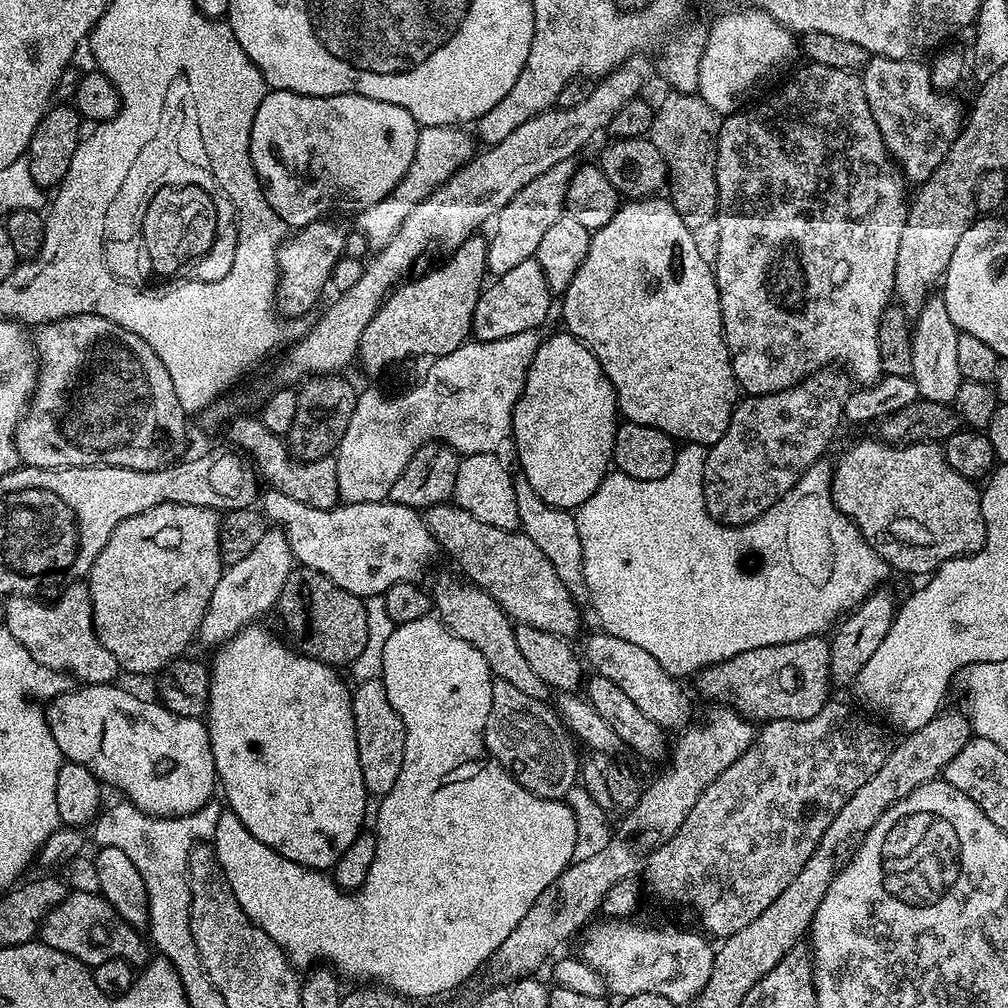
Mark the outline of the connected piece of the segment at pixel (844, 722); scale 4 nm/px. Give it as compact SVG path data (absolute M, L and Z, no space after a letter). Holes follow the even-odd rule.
M829 702L822 706L822 710L818 710L818 714L814 714L814 718L806 718L805 720L770 720L763 725L764 728L755 733L752 744L743 752L740 757L727 768L717 780L708 786L705 792L698 798L698 802L694 803L694 808L686 815L686 820L679 826L677 832L664 845L658 846L648 860L642 873L643 883L646 885L647 891L653 892L660 900L673 900L676 904L689 904L696 911L696 916L700 919L700 924L705 933L709 937L725 938L734 935L738 930L742 930L758 918L760 914L780 894L785 890L786 886L793 882L798 876L798 872L802 870L802 866L806 865L806 860L814 853L815 847L819 844L822 834L826 834L827 827L833 822L835 816L842 806L845 806L851 796L860 786L873 778L874 774L879 772L879 768L884 762L890 751L890 744L884 741L884 736L880 733L881 725L879 723L871 724L867 720L869 717L863 711L855 712L848 704L835 704ZM736 792L740 795L741 804L736 808Z

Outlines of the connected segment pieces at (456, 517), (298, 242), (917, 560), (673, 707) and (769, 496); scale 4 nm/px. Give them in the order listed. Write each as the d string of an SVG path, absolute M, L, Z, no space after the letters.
M448 502L436 504L427 509L423 517L428 523L428 529L436 537L437 545L443 551L445 548L456 559L457 566L461 568L459 571L477 588L488 592L490 598L494 598L494 602L498 602L502 610L512 617L516 624L538 626L538 630L550 630L565 638L575 637L575 632L580 628L581 605L570 594L570 590L566 590L562 578L558 578L550 558L546 558L546 554L542 554L542 550L538 550L538 546L534 546L532 539L525 536L523 531L507 532L498 526L478 522L478 518L474 518L474 514L470 514L464 507L451 508L450 505L451 503Z
M327 219L293 231L276 251L276 310L281 317L302 316L320 300L336 263L344 256L343 231L339 232Z
M879 439L864 440L844 452L832 470L832 497L846 518L856 524L866 543L887 562L889 569L927 577L948 560L972 556L983 548L988 531L982 518L981 489L962 478L946 462L940 444L886 444Z
M596 630L582 647L582 656L595 675L615 682L637 704L638 710L642 710L642 714L646 714L646 718L653 720L659 728L688 728L693 717L691 718L692 704L688 701L687 694L676 685L675 678L667 672L669 669L650 658L650 654L642 650L642 646L634 646L634 642L626 642L622 638L609 636L603 630Z
M821 370L813 376L808 377L803 383L795 384L793 388L787 388L781 392L774 394L766 394L765 396L745 395L743 399L737 403L736 408L732 412L730 418L730 426L726 426L726 434L722 434L722 438L718 438L718 442L711 445L707 449L704 458L704 501L706 502L706 510L715 520L729 526L739 526L748 524L751 520L757 520L759 516L763 516L766 510L770 510L770 506L774 506L791 488L798 482L798 478L802 478L802 474L810 466L821 463L825 459L824 451L832 444L832 439L836 436L836 431L840 428L840 422L845 419L844 407L850 395L850 376L844 370Z

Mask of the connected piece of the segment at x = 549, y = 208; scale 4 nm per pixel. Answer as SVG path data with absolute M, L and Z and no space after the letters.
M571 159L550 166L546 174L538 174L534 182L522 186L522 190L518 190L518 194L514 194L514 198L510 198L510 202L506 202L506 206L495 213L496 229L488 240L487 266L487 271L493 277L506 274L506 270L514 270L518 262L526 262L535 257L542 234L545 234L560 216L565 215L564 199L573 171L574 164Z

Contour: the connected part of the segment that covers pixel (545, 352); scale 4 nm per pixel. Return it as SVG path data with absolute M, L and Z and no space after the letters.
M560 330L557 336L541 339L538 350L534 354L534 362L530 362L530 370L526 374L526 382L524 389L520 395L520 400L516 403L516 412L512 416L512 434L511 439L516 440L516 456L520 459L520 468L522 478L526 482L530 482L530 486L534 486L534 492L538 494L538 498L542 498L542 502L546 502L555 508L565 510L579 509L580 505L586 503L590 498L590 494L594 494L594 490L598 490L598 486L609 475L610 465L613 463L612 447L614 446L614 438L618 427L618 401L616 392L612 389L611 382L608 381L608 375L602 370L602 366L598 362L598 358L588 349L584 343L577 340L576 337L568 335L567 331Z

